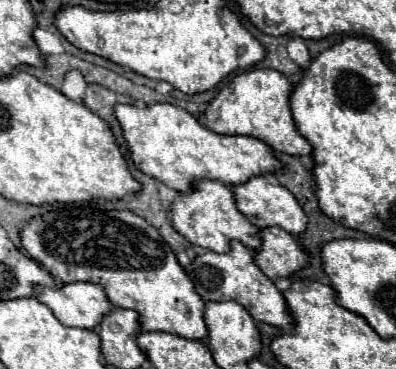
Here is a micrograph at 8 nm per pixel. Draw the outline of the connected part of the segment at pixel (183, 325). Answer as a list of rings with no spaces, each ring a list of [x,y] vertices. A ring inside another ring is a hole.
[[[69,205],[53,207],[37,217],[33,217],[23,227],[21,239],[25,251],[49,271],[55,281],[61,283],[99,283],[103,285],[109,301],[121,309],[133,309],[141,315],[143,331],[163,331],[175,333],[185,339],[207,339],[207,325],[203,325],[205,301],[195,293],[191,277],[181,269],[173,249],[165,243],[159,231],[149,225],[143,217],[137,217],[129,211],[99,211],[93,205]]]

